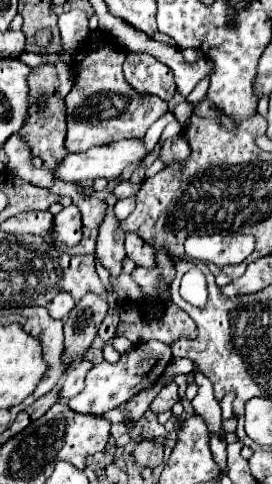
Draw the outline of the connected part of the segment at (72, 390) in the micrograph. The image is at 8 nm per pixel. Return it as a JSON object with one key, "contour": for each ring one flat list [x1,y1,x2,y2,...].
{"contour":[[84,360,74,370,68,370,68,374,64,376,64,382,60,386,60,400,72,398,76,392,80,392,84,388,84,376,90,368,92,368,92,362]]}

